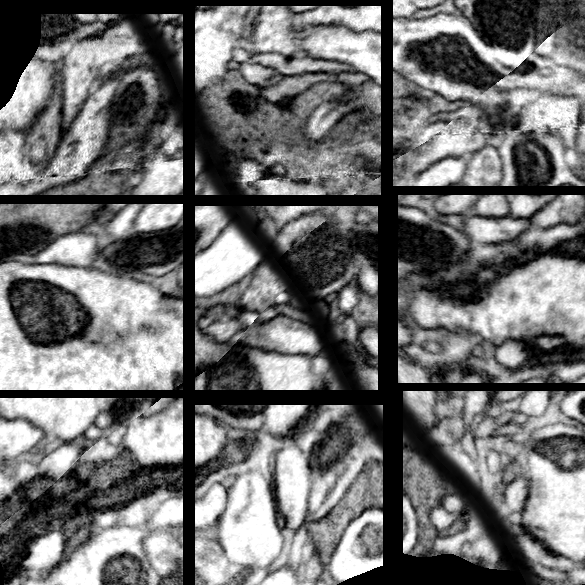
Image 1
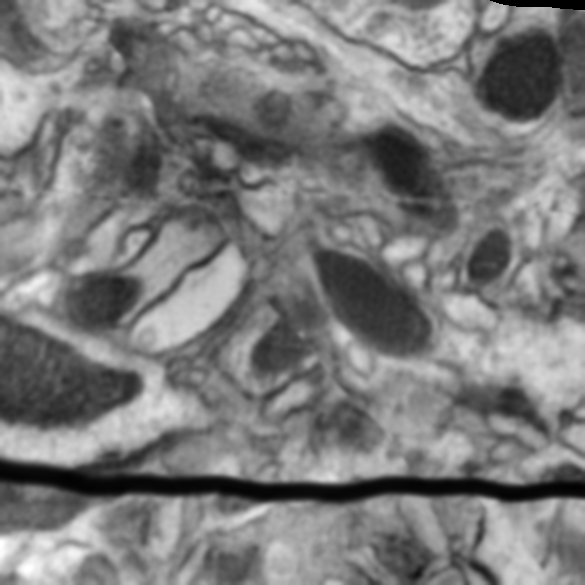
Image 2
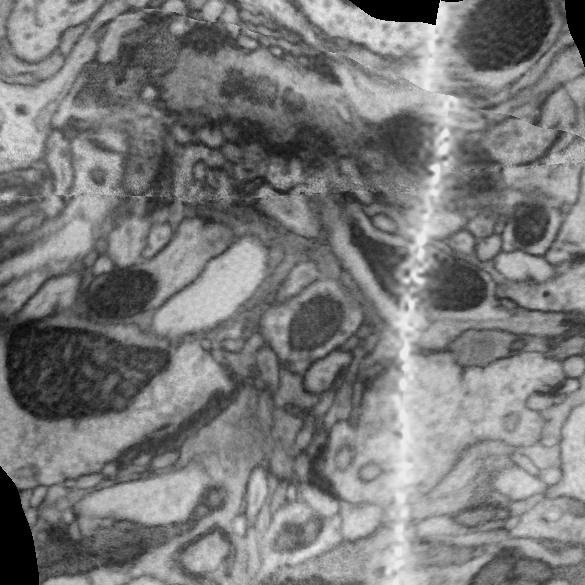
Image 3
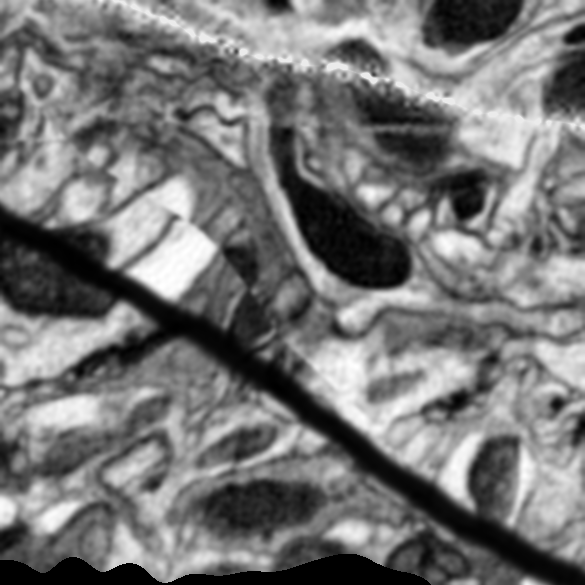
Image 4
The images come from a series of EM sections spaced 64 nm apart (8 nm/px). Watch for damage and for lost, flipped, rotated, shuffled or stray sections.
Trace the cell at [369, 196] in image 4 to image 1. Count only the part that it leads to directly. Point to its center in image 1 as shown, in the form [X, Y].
[449, 172]

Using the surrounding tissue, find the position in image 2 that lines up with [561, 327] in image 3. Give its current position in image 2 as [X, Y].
[503, 398]

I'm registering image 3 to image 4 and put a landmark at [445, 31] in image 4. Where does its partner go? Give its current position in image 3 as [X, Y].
[474, 62]

